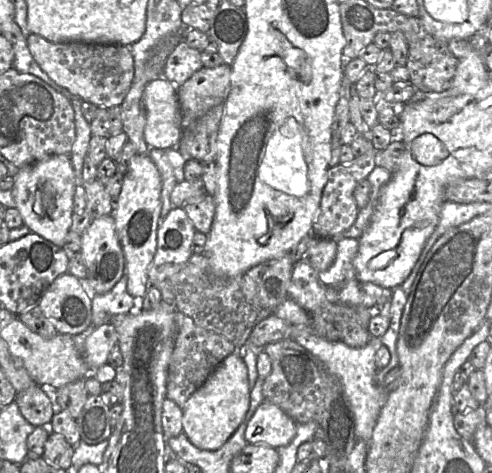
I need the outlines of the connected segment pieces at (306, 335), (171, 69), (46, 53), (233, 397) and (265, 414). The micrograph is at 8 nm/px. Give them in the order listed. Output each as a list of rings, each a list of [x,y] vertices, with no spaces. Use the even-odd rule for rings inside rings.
[[[417,269],[412,270],[408,278],[404,281],[403,289],[400,286],[394,289],[390,300],[390,326],[386,333],[382,337],[371,337],[370,342],[363,347],[349,347],[342,342],[331,342],[309,333],[305,325],[310,324],[311,313],[302,309],[302,307],[292,299],[285,300],[272,313],[292,325],[295,325],[296,327],[293,328],[293,340],[324,362],[329,371],[340,381],[345,399],[354,418],[357,441],[362,440],[365,443],[370,441],[381,409],[386,403],[387,396],[383,388],[383,380],[398,364],[396,345],[401,315],[407,301],[408,292],[418,271]],[[382,345],[385,345],[389,349],[391,359],[385,367],[379,369],[375,363],[375,355]]]
[[[181,41],[168,56],[162,77],[180,86],[201,68],[201,51],[190,48]]]
[[[29,34],[27,47],[40,68],[59,86],[98,107],[121,106],[134,79],[131,45],[55,43]]]
[[[234,352],[215,368],[186,402],[183,408],[183,433],[200,449],[218,450],[244,421],[250,407],[250,393],[246,364],[242,356]]]
[[[263,401],[245,429],[248,444],[266,444],[279,449],[294,438],[296,422],[276,405]]]

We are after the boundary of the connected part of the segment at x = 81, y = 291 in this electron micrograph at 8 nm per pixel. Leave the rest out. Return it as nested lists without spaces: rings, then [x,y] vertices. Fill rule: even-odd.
[[[69,273],[49,285],[38,306],[59,334],[77,335],[92,323],[92,295],[79,278]]]

